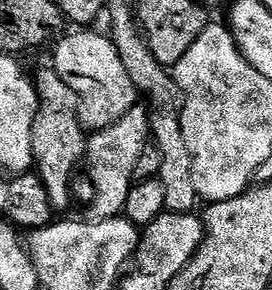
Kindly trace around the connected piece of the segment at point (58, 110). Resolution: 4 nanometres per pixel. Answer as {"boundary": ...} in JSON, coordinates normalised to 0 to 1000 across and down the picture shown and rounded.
{"boundary":[[[165,228],[129,248],[136,297],[136,403],[121,438],[121,562],[129,593],[151,610],[158,641],[184,676],[199,724],[224,724],[254,703],[268,676],[268,603],[283,576],[301,576],[327,521],[320,445],[298,410],[298,345],[283,317],[217,269],[188,228]]]}

